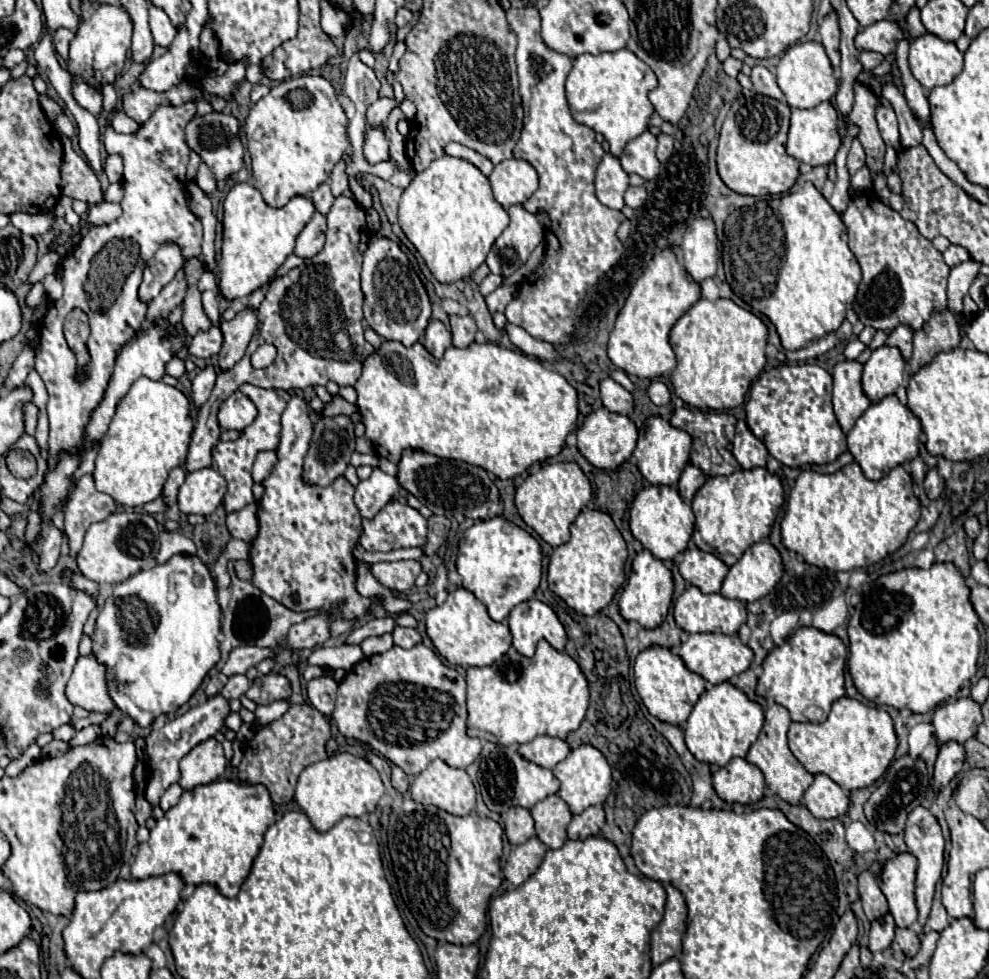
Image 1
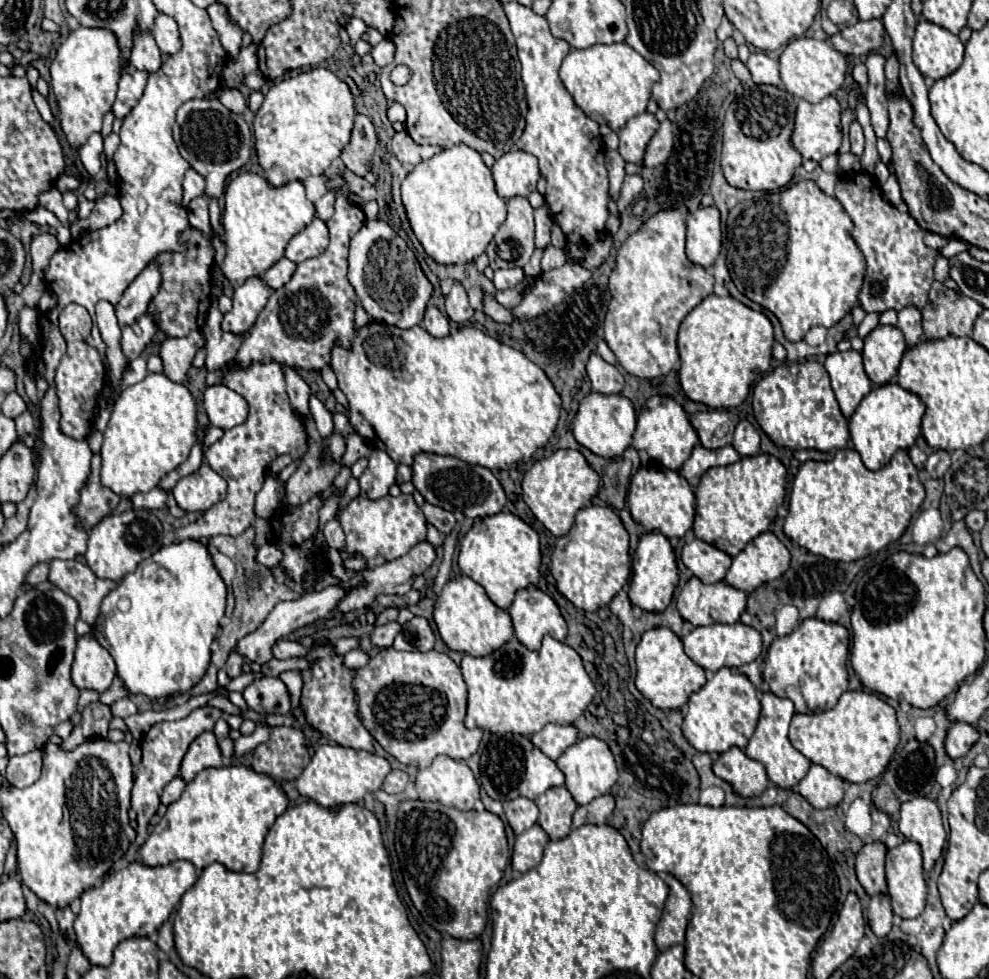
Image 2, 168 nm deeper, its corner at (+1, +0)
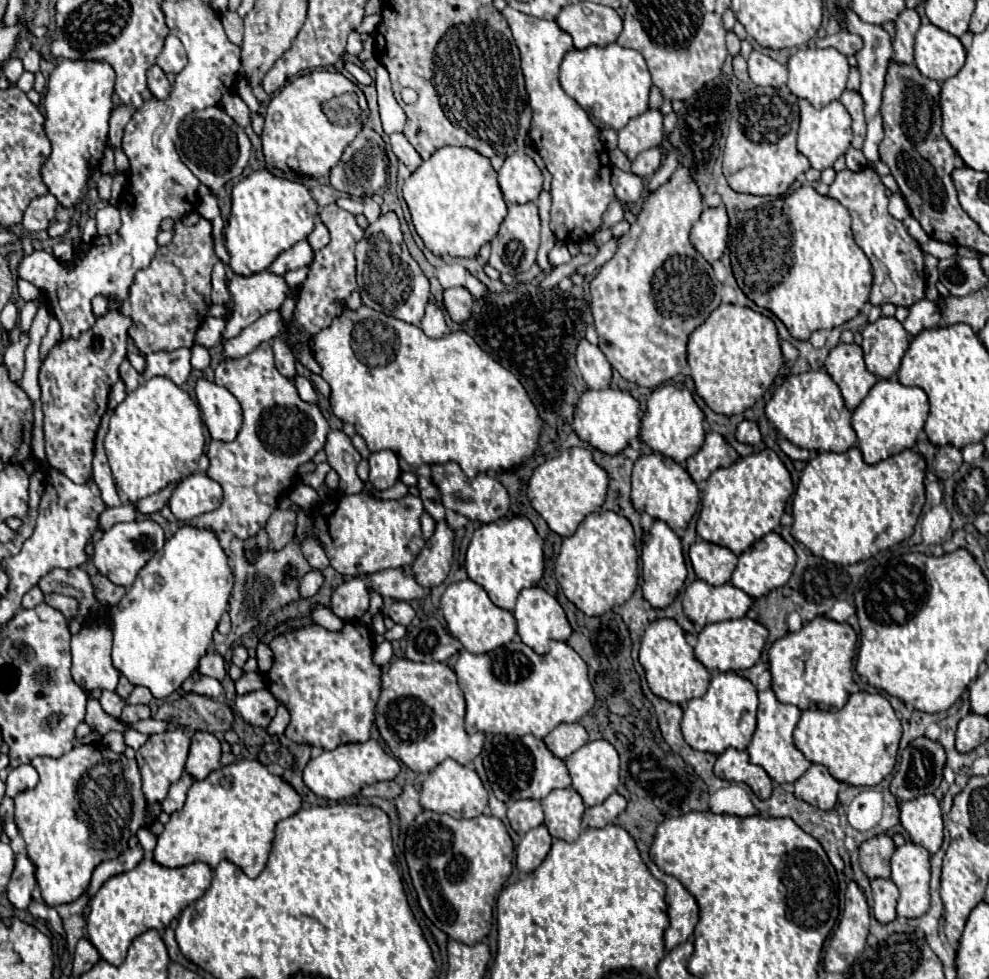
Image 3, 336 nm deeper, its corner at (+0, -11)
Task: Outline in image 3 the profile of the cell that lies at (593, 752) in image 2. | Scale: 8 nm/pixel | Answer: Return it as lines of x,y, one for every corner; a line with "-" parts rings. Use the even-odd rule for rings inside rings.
592,741
580,747
574,755
566,759
568,773
572,777
572,789
578,791
586,807
594,807
604,803
618,789
618,753
606,741

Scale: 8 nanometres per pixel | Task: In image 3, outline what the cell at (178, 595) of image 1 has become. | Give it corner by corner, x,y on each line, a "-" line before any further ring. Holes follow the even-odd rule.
188,525
180,527
180,529
166,541
164,549
158,551
158,555
154,555
154,557
140,569
140,573
138,573
134,585
126,591
124,599
108,611
106,621
108,621
108,625
110,625
112,633
114,633
114,645
112,645
112,661
114,661
114,667
116,667
134,687
146,687
146,689
150,689
152,697
156,697
156,699
166,699
170,693
174,693
176,689
180,689
182,683
184,683
186,679
190,679
190,675
198,669
200,659
202,659
206,653
212,651
212,633
214,633
214,629
218,627
222,613
226,613
226,609
228,609
228,597
230,597
230,591
232,591
230,577
232,577
232,571
230,571
230,565
228,565
228,557
226,557
226,553
222,551
222,547
218,545
218,537
216,537
212,531
206,531
206,529
196,529
196,527
188,527

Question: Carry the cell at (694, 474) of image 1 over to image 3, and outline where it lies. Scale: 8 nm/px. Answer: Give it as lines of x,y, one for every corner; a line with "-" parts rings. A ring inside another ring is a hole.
710,431
706,435
706,441
702,449
686,459
684,467
694,483
706,481
718,467
730,467
740,459
740,455
734,451
734,447
720,435

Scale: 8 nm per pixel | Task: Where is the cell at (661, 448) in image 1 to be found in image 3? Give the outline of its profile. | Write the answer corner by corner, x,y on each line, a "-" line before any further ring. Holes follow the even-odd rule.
672,385
658,387
648,399
646,413
642,417
640,439
652,449
652,453
660,453
682,465
704,443
702,423
704,423
704,413
700,411
692,393
686,387
672,387

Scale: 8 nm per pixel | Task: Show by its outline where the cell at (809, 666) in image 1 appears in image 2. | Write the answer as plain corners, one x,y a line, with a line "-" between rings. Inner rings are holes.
807,618
791,634
773,640
763,666
763,680
773,694
793,700
795,712
823,712
833,708
847,690
847,656
849,632
845,626

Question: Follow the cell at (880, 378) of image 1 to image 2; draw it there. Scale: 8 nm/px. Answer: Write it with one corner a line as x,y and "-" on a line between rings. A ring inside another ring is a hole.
879,324
863,338
863,364
873,384
887,384
897,376
899,362
907,350
903,332
897,326

